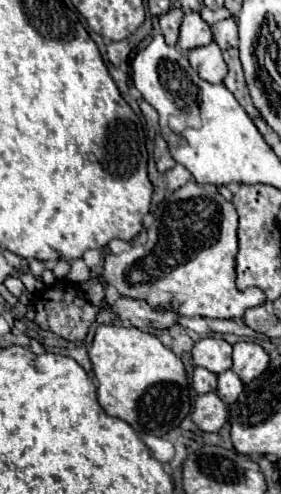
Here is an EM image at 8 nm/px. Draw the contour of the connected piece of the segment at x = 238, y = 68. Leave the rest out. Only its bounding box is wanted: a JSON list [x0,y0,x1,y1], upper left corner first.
[224,49,262,121]

